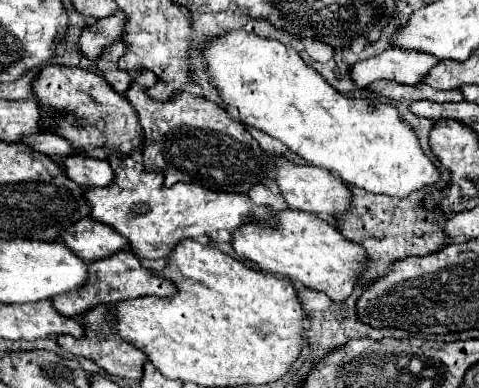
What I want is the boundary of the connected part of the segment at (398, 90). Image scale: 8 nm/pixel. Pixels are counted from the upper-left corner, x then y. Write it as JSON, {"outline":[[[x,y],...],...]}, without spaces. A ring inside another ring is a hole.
{"outline":[[[377,80],[377,84],[373,82],[369,86],[369,90],[375,90],[383,96],[387,96],[389,100],[397,102],[397,100],[409,100],[409,102],[415,102],[415,100],[431,100],[431,102],[463,102],[463,94],[461,90],[447,90],[447,92],[441,92],[441,90],[435,90],[427,84],[421,84],[421,86],[409,86],[409,84],[401,84],[401,82],[395,82],[395,80]]]}

